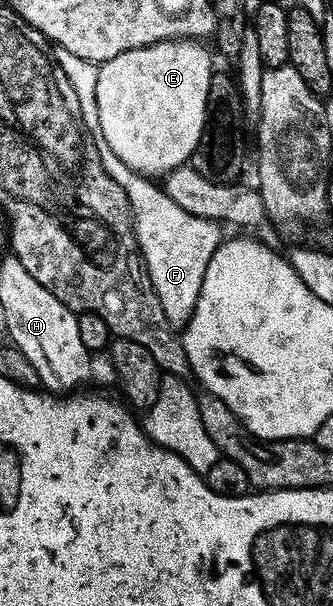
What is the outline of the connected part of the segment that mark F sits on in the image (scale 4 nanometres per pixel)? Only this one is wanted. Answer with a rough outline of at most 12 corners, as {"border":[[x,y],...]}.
{"border":[[54,46],[83,132],[125,191],[171,328],[186,329],[220,222],[189,215],[101,135],[99,65]]}

